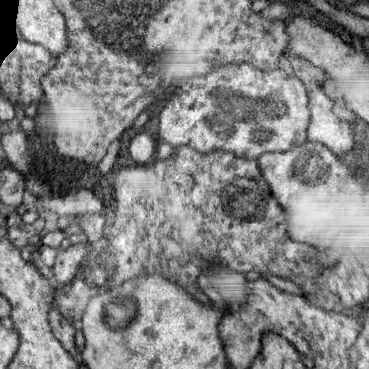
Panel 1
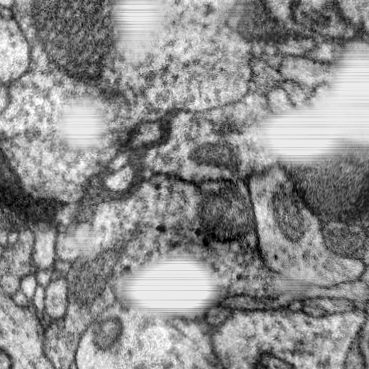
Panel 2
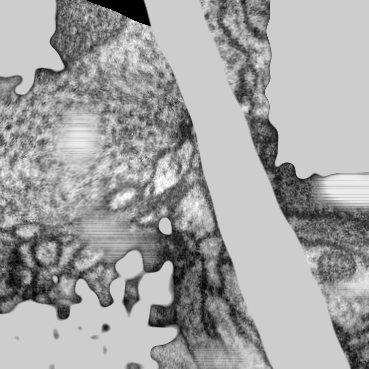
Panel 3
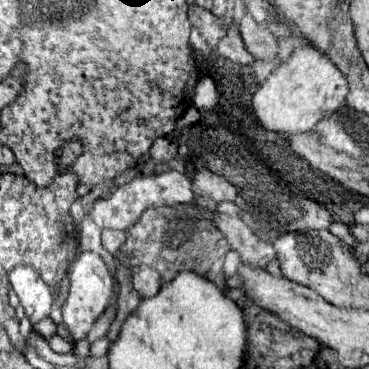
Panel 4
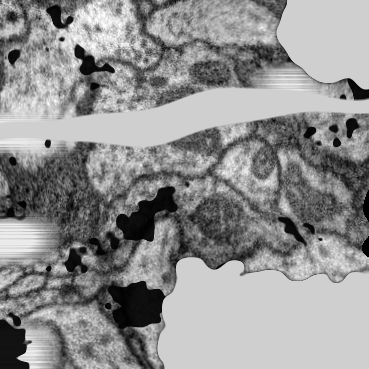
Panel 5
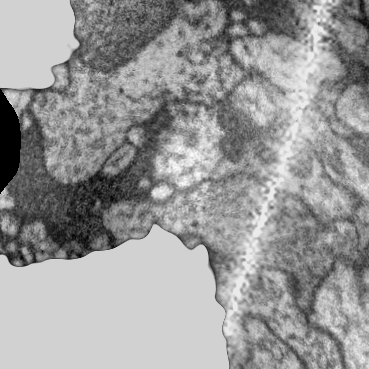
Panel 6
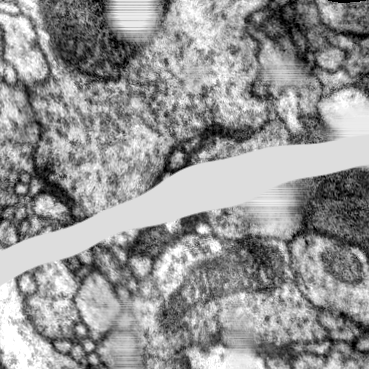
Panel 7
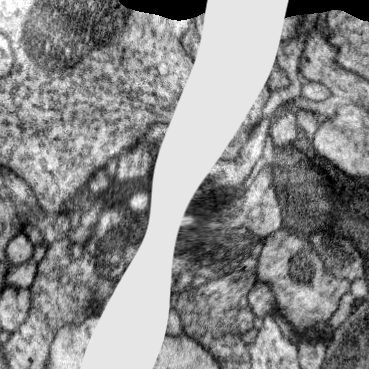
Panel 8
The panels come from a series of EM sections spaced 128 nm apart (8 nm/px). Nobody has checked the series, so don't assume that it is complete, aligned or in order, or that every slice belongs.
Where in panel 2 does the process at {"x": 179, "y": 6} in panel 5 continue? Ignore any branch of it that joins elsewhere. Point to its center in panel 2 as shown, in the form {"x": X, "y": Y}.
{"x": 308, "y": 73}

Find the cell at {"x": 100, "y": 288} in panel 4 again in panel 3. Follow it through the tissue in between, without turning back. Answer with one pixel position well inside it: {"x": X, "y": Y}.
{"x": 64, "y": 292}

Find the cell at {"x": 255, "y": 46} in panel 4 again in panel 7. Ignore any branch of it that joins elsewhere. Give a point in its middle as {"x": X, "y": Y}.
{"x": 332, "y": 59}

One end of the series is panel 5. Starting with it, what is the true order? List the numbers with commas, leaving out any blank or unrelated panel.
5, 6, 1, 2, 7, 8, 3, 4

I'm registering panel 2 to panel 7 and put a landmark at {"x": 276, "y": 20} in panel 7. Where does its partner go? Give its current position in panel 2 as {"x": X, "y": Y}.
{"x": 253, "y": 13}

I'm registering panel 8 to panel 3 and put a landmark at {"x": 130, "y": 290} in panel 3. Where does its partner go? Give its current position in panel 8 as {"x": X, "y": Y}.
{"x": 108, "y": 280}

